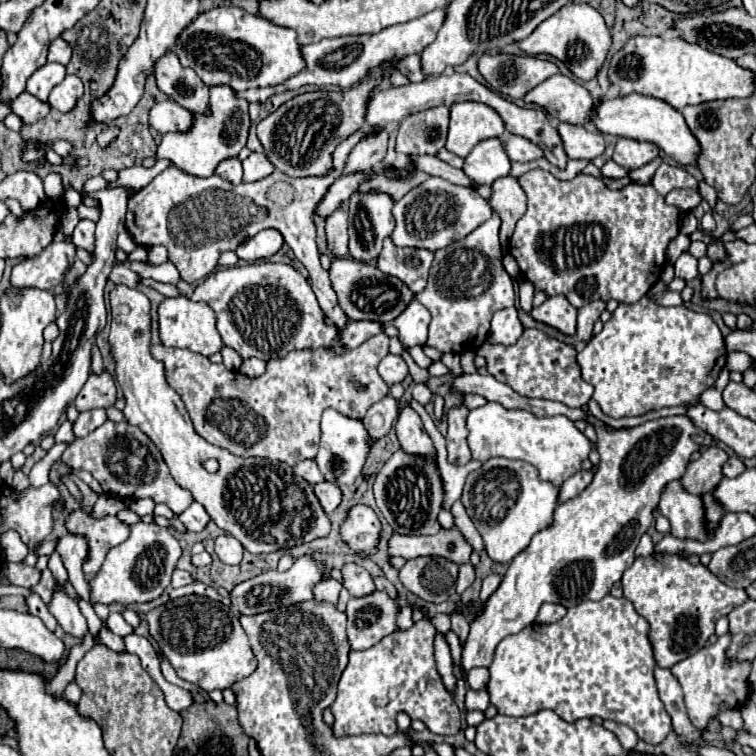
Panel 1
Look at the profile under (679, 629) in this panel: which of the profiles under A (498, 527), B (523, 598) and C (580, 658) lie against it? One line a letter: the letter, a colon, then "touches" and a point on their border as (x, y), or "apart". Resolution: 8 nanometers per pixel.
A: apart
B: touches (626, 569)
C: touches (649, 627)

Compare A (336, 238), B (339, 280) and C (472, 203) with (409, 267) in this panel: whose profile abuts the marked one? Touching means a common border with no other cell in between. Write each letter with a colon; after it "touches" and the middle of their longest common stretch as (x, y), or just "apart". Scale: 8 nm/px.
A: apart
B: touches (397, 278)
C: touches (410, 246)

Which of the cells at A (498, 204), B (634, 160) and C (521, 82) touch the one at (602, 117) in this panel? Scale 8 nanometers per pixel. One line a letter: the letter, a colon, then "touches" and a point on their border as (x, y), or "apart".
A: apart
B: touches (641, 141)
C: apart

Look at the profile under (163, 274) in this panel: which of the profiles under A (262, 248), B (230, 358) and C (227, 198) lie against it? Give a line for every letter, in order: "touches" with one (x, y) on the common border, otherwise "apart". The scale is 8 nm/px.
A: apart
B: apart
C: touches (176, 267)

